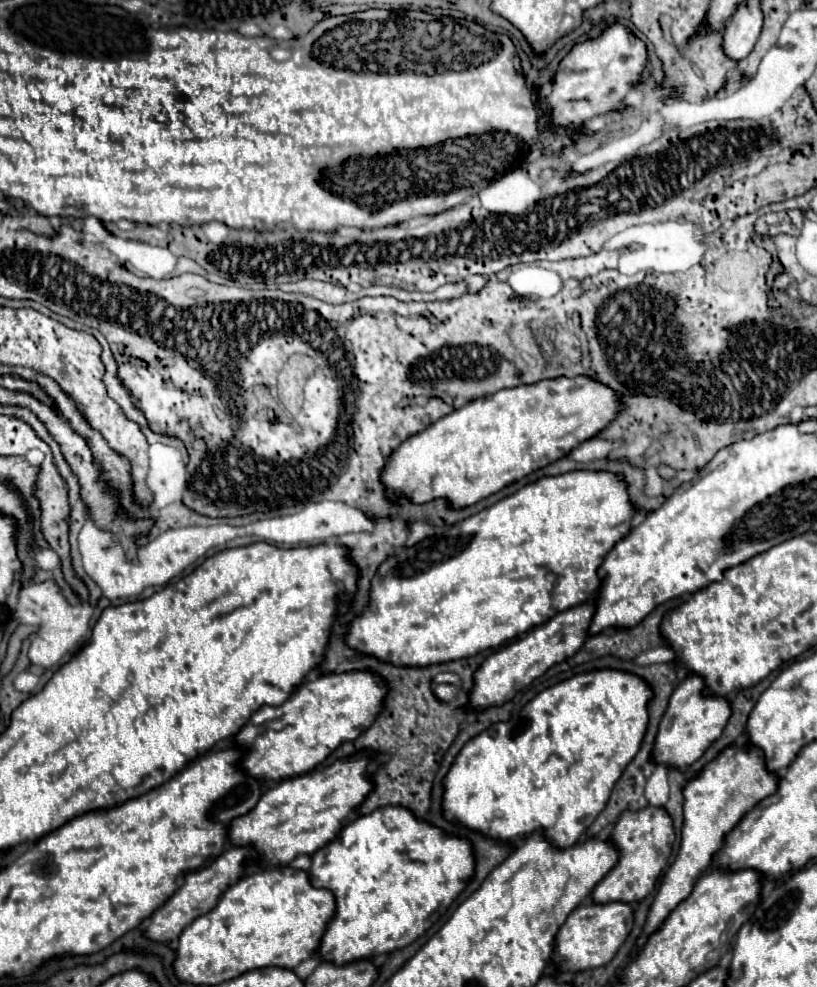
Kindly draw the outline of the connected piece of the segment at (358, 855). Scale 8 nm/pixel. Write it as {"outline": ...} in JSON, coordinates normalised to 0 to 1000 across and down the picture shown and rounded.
{"outline":[[[469,818],[459,820],[454,826],[437,828],[415,842],[412,850],[383,864],[381,878],[376,882],[381,897],[388,901],[403,901],[412,915],[410,929],[400,935],[400,943],[390,955],[393,974],[422,978],[498,959],[550,921],[554,911],[579,887],[579,880],[581,870],[572,850],[552,848],[537,838],[510,832],[501,820]]]}

